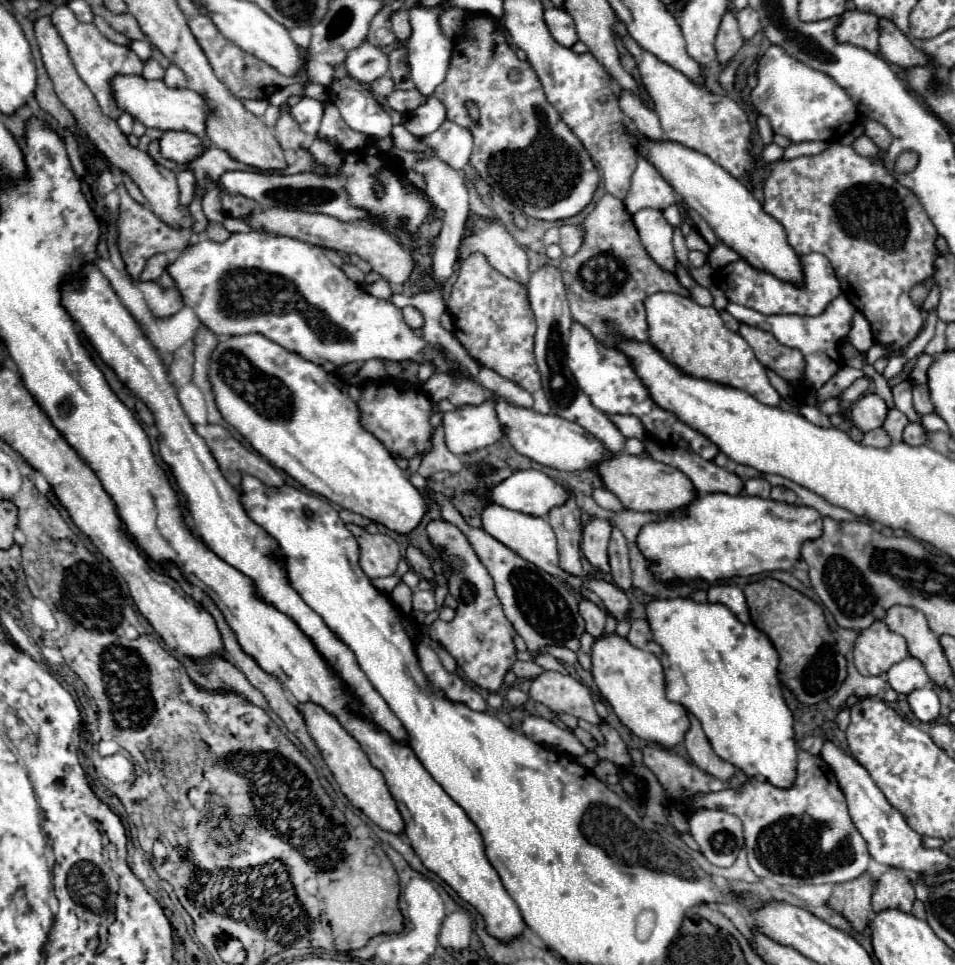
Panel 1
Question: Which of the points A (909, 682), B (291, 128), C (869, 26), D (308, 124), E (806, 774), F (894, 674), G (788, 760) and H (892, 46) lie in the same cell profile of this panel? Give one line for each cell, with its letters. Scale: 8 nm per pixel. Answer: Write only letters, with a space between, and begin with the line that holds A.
A F
B
C
D
E
G
H

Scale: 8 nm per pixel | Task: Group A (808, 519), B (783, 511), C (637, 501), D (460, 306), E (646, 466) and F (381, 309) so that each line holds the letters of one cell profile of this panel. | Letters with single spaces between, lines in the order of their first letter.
A B
C E
D
F

